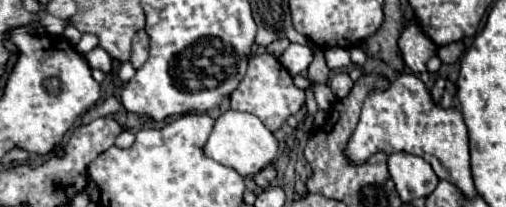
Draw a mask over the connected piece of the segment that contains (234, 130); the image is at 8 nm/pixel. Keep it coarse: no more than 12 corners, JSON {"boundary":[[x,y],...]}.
{"boundary":[[251,113],[215,119],[205,155],[243,177],[265,169],[277,137]]}

